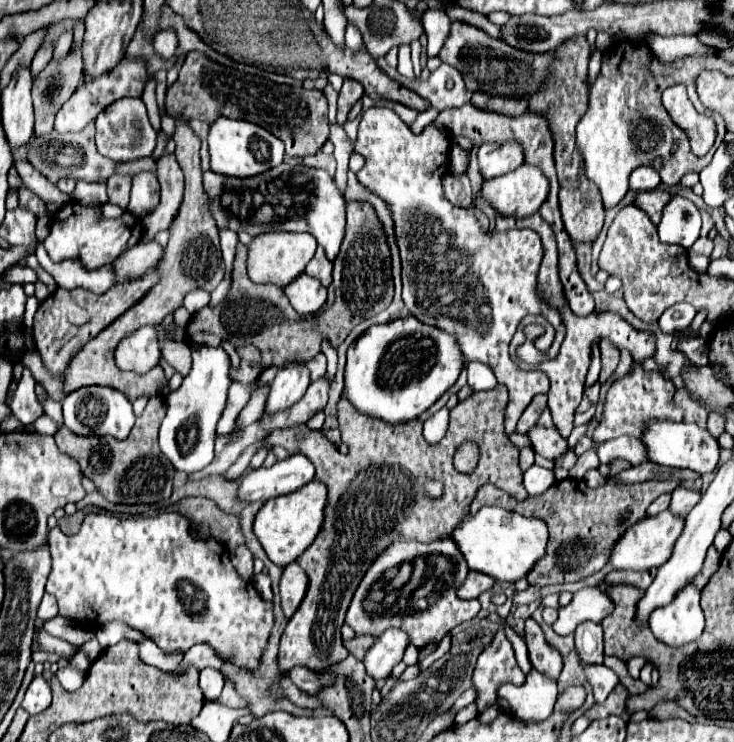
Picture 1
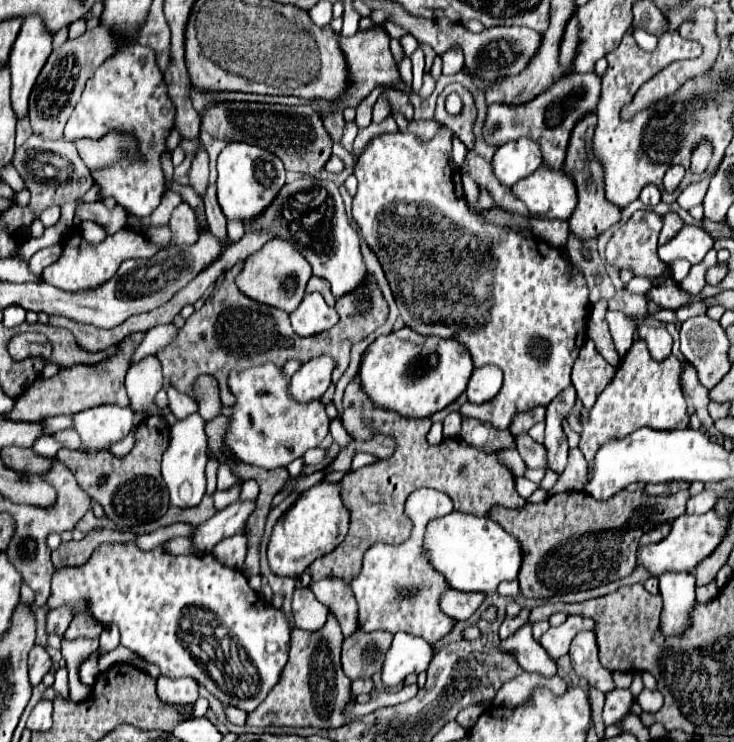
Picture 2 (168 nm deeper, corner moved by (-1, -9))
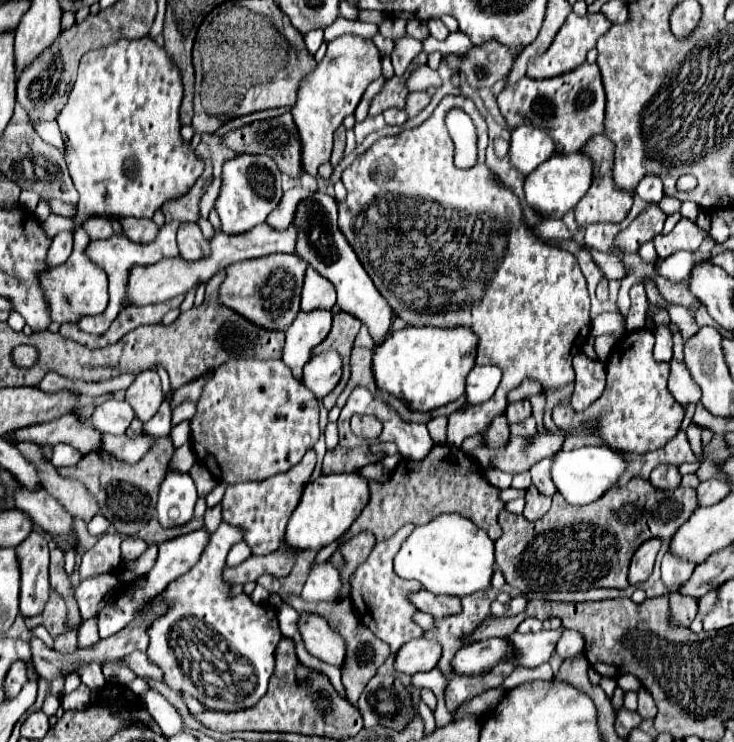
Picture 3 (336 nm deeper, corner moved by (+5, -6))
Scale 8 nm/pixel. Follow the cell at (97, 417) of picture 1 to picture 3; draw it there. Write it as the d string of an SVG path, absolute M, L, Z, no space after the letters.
M117 399L105 401L91 415L91 423L101 433L111 433L111 435L123 435L133 419L135 419L135 413L131 405L127 401L117 401Z

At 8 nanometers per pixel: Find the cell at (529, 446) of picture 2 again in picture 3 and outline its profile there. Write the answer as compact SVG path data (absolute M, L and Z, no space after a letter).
M499 415L491 421L489 429L483 433L483 441L485 447L505 447L509 439L509 423L505 415Z

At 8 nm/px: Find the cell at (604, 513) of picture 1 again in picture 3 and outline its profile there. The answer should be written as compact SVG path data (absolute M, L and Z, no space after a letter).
M633 477L627 485L613 485L605 491L603 497L589 505L569 505L565 503L561 493L553 495L551 509L537 521L527 521L523 515L515 515L509 511L499 513L499 525L503 529L501 539L495 543L495 561L503 571L505 581L511 587L517 587L521 593L529 591L587 591L593 587L613 587L627 589L627 569L633 553L653 537L671 539L677 529L693 515L697 509L697 491L695 489L655 489L649 481L641 477Z

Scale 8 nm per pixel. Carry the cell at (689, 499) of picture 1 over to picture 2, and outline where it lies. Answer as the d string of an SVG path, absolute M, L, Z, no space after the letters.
M703 490L697 496L691 496L689 502L687 502L687 514L705 514L705 512L709 512L715 506L715 498L717 498L717 494L707 492L707 490Z

